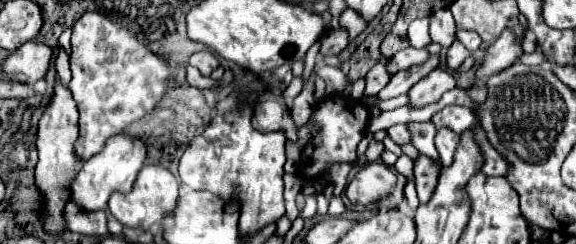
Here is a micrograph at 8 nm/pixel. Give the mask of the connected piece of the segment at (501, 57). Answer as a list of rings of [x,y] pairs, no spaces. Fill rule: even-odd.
[[[505,32],[505,36],[501,36],[497,42],[493,42],[487,48],[483,66],[477,70],[477,82],[475,86],[469,90],[471,98],[475,102],[483,102],[485,100],[485,80],[497,72],[501,72],[501,68],[507,68],[509,64],[515,64],[517,58],[523,54],[521,44],[517,44],[513,40],[513,36],[509,36],[509,32]]]

